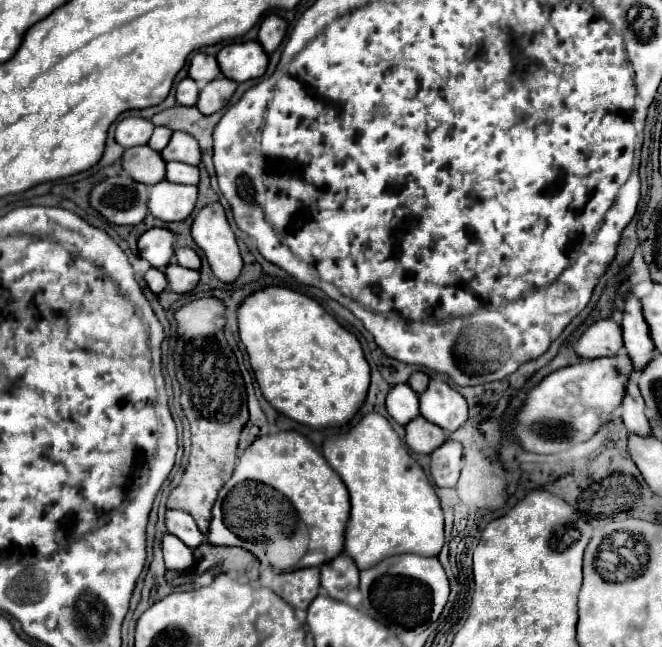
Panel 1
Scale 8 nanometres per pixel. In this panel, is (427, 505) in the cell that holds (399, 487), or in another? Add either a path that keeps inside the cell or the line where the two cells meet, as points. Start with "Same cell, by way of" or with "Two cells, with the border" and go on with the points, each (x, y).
Same cell, by way of (414, 497)

